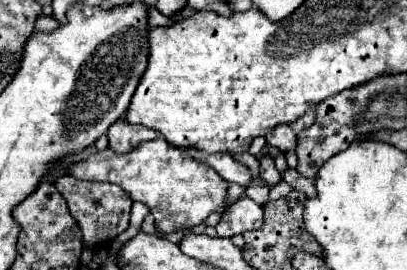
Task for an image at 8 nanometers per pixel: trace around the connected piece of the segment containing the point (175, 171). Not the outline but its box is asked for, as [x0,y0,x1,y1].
[69,137,229,233]

